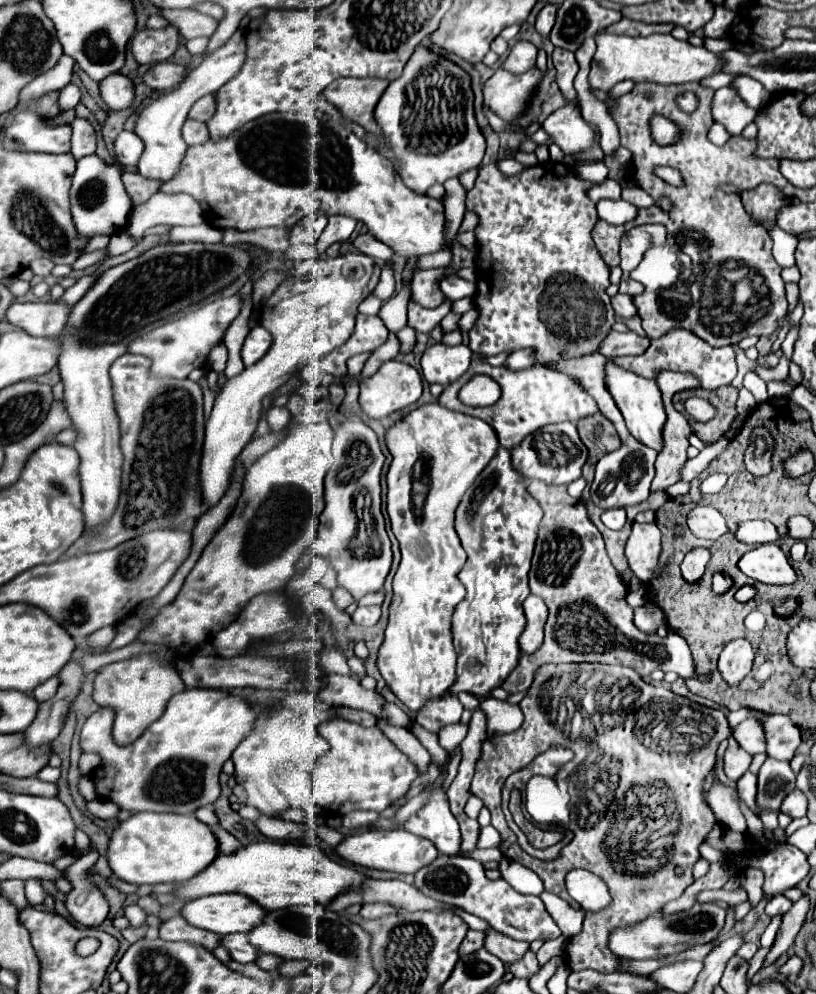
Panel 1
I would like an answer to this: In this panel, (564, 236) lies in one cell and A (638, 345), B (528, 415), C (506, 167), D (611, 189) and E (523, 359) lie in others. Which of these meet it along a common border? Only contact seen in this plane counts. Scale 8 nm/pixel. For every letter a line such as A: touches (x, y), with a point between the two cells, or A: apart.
A: touches (602, 340)
B: touches (479, 354)
C: touches (506, 174)
D: touches (589, 195)
E: touches (527, 347)

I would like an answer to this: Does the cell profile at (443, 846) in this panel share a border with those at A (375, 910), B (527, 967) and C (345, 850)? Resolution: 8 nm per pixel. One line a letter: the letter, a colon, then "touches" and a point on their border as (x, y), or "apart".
A: apart
B: apart
C: touches (422, 837)

